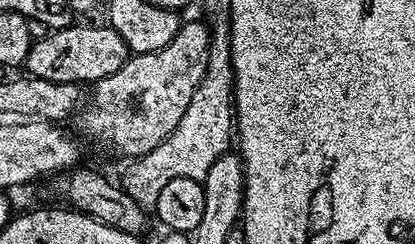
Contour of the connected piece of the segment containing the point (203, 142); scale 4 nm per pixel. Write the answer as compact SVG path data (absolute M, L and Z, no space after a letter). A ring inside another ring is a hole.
M219 27L215 33L215 71L206 71L209 85L205 89L195 89L187 113L179 120L179 125L151 153L134 158L133 163L119 179L119 186L140 205L146 213L153 211L155 201L167 181L175 177L191 177L205 180L207 169L230 150L229 139L235 135L235 108L233 106L233 62L230 59L229 27ZM209 87L209 89L207 89Z

